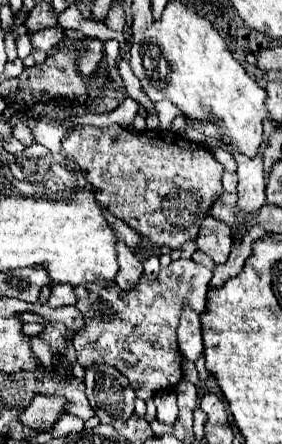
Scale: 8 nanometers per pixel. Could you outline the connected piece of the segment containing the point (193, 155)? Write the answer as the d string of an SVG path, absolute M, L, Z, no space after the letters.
M77 124L63 138L63 150L79 164L85 178L95 186L99 194L99 202L105 206L103 196L111 198L113 204L107 206L107 210L115 218L135 228L139 234L147 236L157 246L179 248L185 240L197 238L199 222L203 222L203 218L209 216L209 210L217 200L217 194L221 194L223 190L221 176L225 172L225 166L217 162L207 148L195 146L193 142L181 138L175 132L161 132L161 130L139 132L139 130L123 128L119 124L107 128Z

